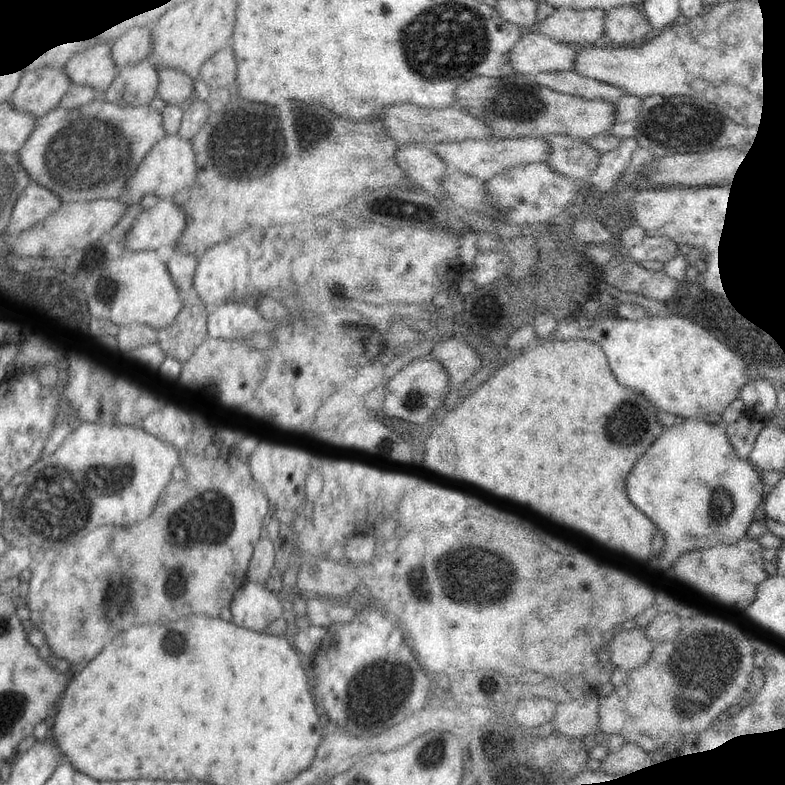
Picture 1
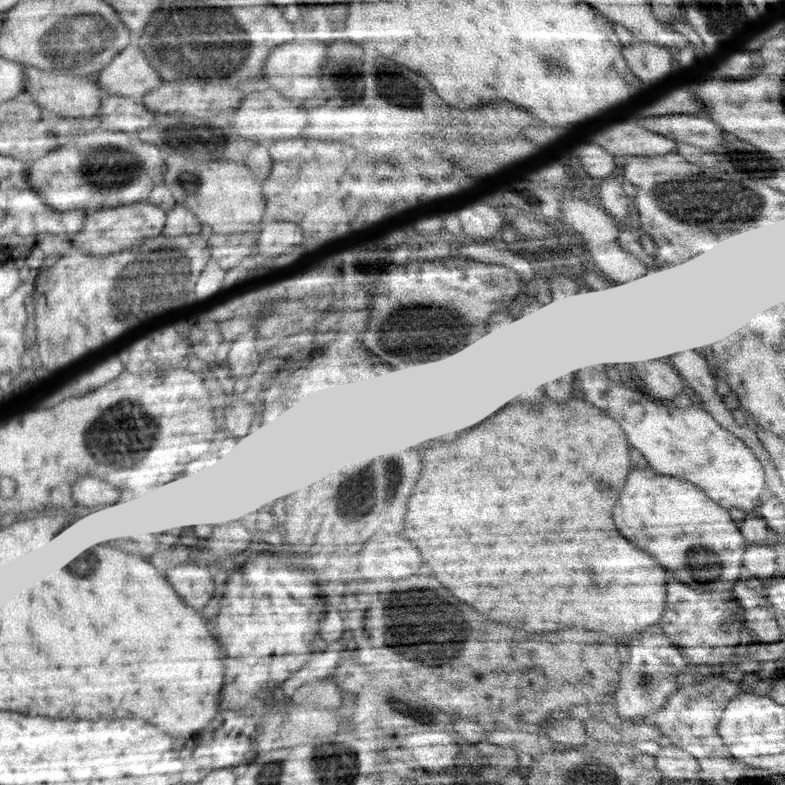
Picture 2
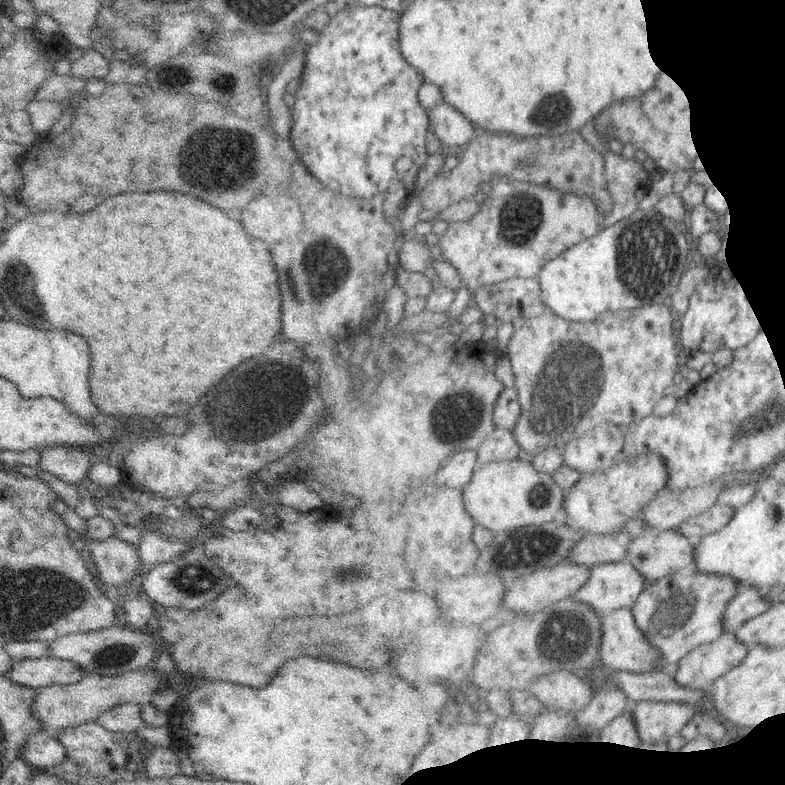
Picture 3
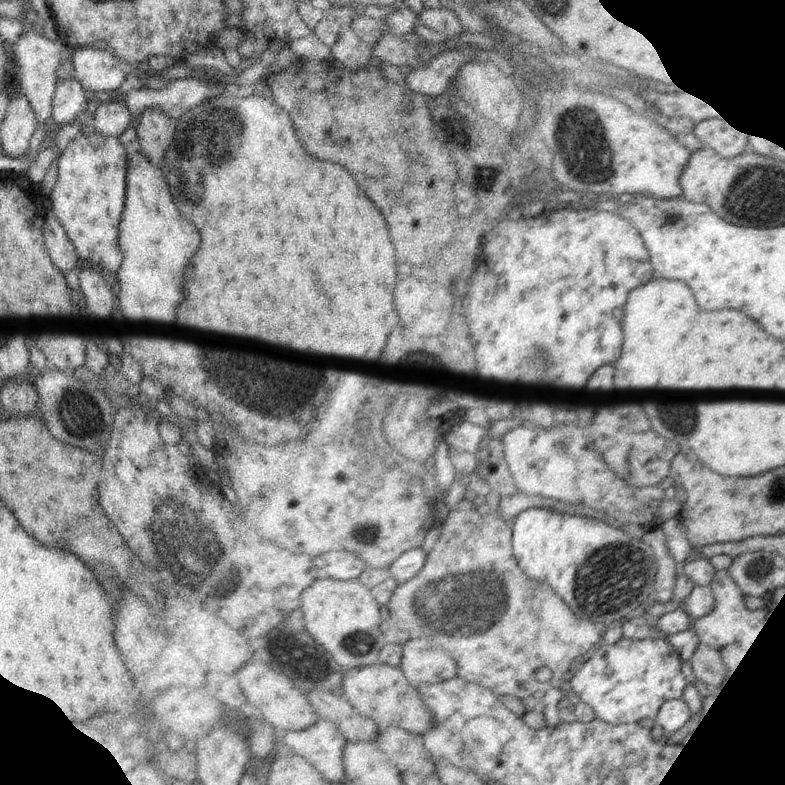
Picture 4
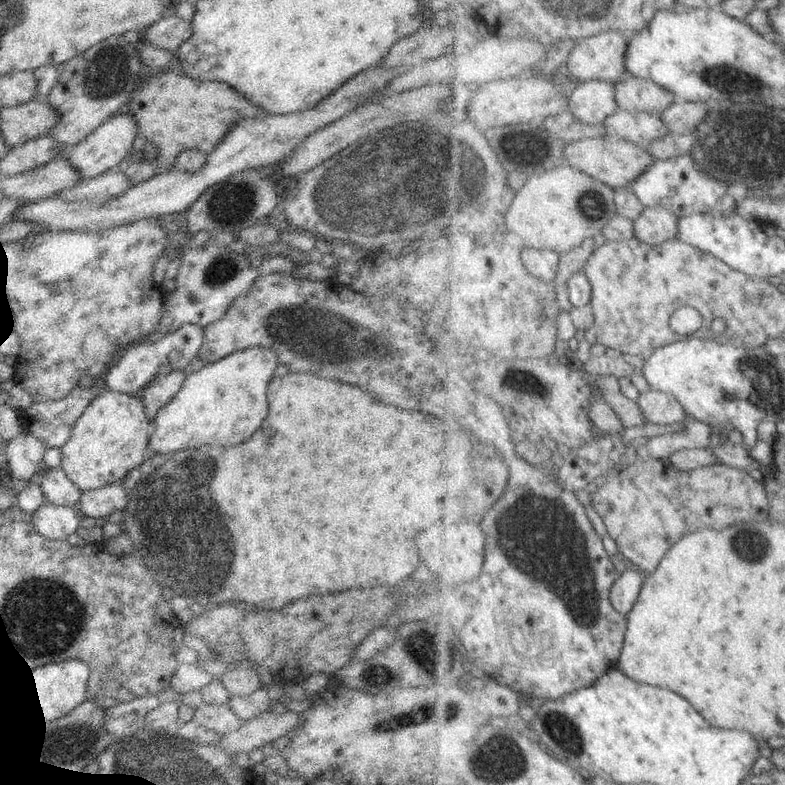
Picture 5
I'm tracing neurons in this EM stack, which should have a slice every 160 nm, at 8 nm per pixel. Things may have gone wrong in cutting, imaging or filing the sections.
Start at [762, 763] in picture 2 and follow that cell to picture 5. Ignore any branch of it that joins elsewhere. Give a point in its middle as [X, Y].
[45, 692]

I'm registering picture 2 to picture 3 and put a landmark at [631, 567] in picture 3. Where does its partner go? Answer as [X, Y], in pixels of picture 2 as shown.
[127, 83]

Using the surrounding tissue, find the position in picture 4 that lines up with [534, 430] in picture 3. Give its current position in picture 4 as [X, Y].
[417, 604]

